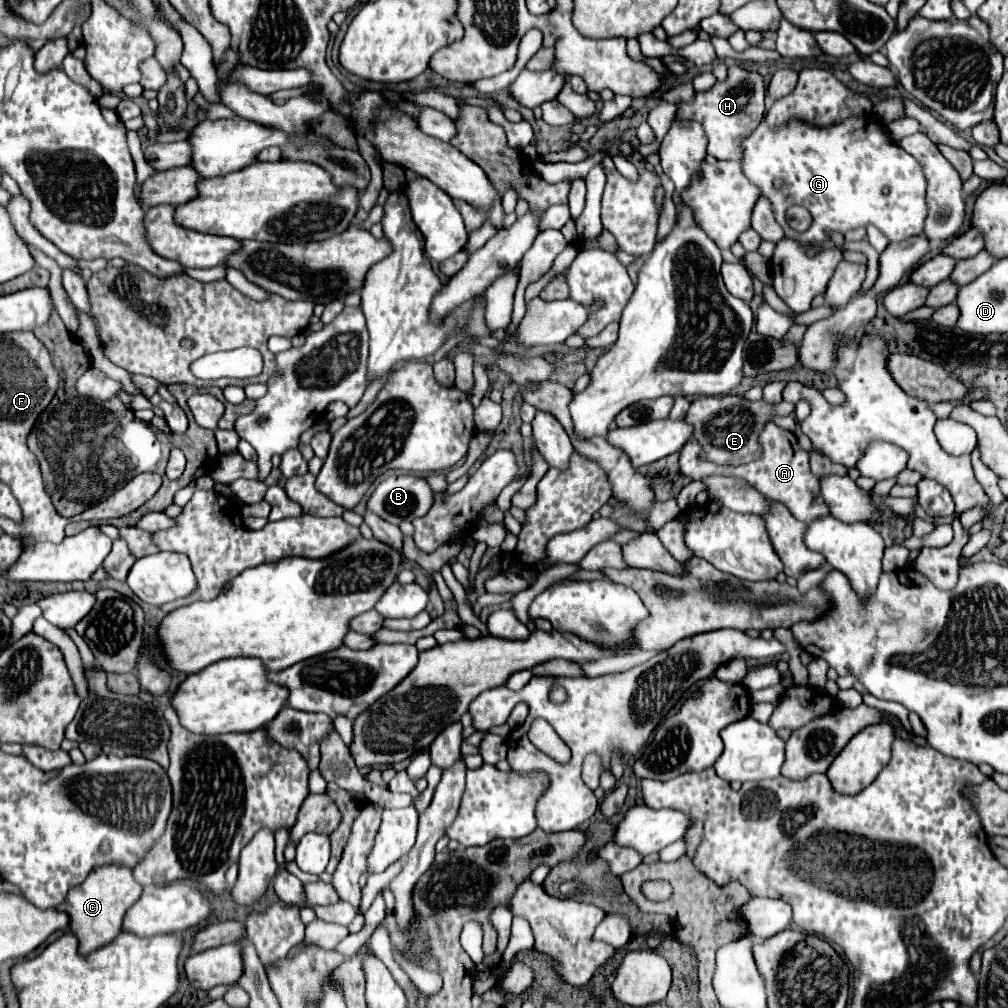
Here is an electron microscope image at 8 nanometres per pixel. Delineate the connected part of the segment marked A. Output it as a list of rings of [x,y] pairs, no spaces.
[[[767,422],[765,428],[759,432],[759,446],[761,446],[761,456],[749,464],[741,464],[741,466],[729,466],[729,464],[713,464],[709,460],[701,458],[701,444],[697,444],[697,440],[689,440],[683,450],[681,450],[681,458],[679,458],[679,466],[681,472],[693,480],[699,480],[701,476],[709,476],[709,474],[723,474],[723,476],[737,476],[747,480],[753,488],[757,488],[763,496],[777,500],[781,504],[785,504],[789,508],[789,512],[801,520],[815,520],[819,516],[829,514],[827,506],[823,504],[823,500],[819,498],[819,484],[817,478],[811,474],[809,470],[809,458],[807,452],[803,448],[793,448],[791,440],[787,438],[787,432],[779,426],[775,426],[773,422]]]

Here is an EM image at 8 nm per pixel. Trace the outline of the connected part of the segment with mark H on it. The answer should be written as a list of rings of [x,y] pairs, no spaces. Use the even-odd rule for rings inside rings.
[[[729,66],[727,78],[715,82],[705,92],[695,92],[691,102],[681,102],[677,106],[677,122],[699,122],[707,134],[709,146],[707,154],[717,160],[739,160],[741,140],[747,138],[765,116],[765,80],[759,72],[747,72],[739,66]]]

